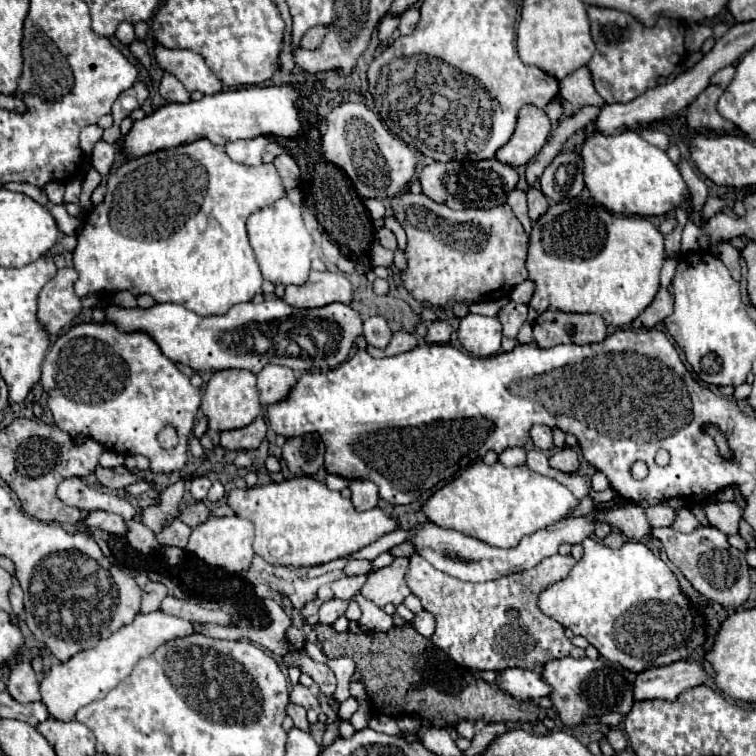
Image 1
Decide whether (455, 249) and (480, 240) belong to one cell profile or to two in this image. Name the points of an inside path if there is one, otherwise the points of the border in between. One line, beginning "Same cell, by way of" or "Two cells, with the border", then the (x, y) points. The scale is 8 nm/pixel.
Same cell, by way of (467, 246)

